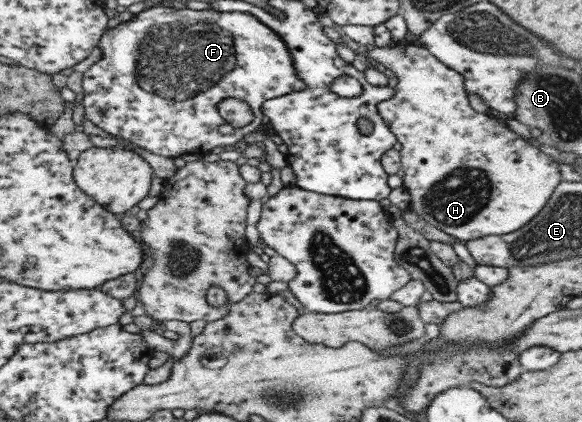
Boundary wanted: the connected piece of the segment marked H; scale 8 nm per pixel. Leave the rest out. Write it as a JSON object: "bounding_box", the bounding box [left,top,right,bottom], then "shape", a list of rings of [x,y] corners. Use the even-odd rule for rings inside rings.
{"bounding_box":[355,41,561,243],"shape":[[[408,41],[393,43],[387,48],[375,48],[371,51],[360,49],[355,50],[355,52],[357,52],[355,55],[361,55],[365,58],[369,57],[381,63],[385,69],[390,69],[396,78],[396,85],[394,85],[392,97],[381,101],[377,105],[377,112],[386,124],[386,127],[390,130],[390,133],[394,134],[395,140],[400,144],[399,160],[403,171],[401,187],[408,193],[410,209],[415,211],[418,217],[421,217],[426,223],[430,223],[430,225],[433,225],[436,229],[444,231],[444,233],[451,235],[463,243],[484,236],[510,233],[522,227],[529,219],[532,219],[534,215],[539,213],[548,201],[552,191],[555,190],[556,185],[561,182],[560,174],[558,173],[558,163],[554,162],[548,155],[542,154],[536,147],[532,147],[524,138],[521,138],[509,130],[506,126],[506,121],[502,118],[494,118],[494,116],[472,110],[472,108],[468,106],[467,95],[464,93],[464,78],[462,78],[460,74],[448,69],[448,67],[436,60],[427,50],[424,50],[424,47]]]}

